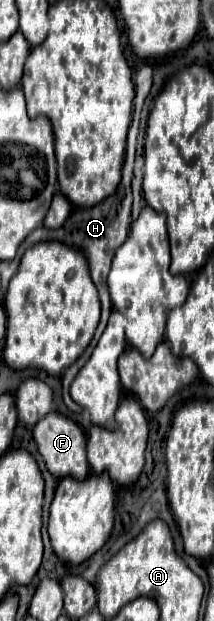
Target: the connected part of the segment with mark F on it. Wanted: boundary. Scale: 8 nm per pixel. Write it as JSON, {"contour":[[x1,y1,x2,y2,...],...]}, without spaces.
{"contour":[[51,411,47,417,43,417,43,421,39,421,33,427,33,439,53,477,85,479,89,475,89,463,87,463,87,453,85,453,87,437,85,437,83,429,69,417,57,413,57,411]]}

